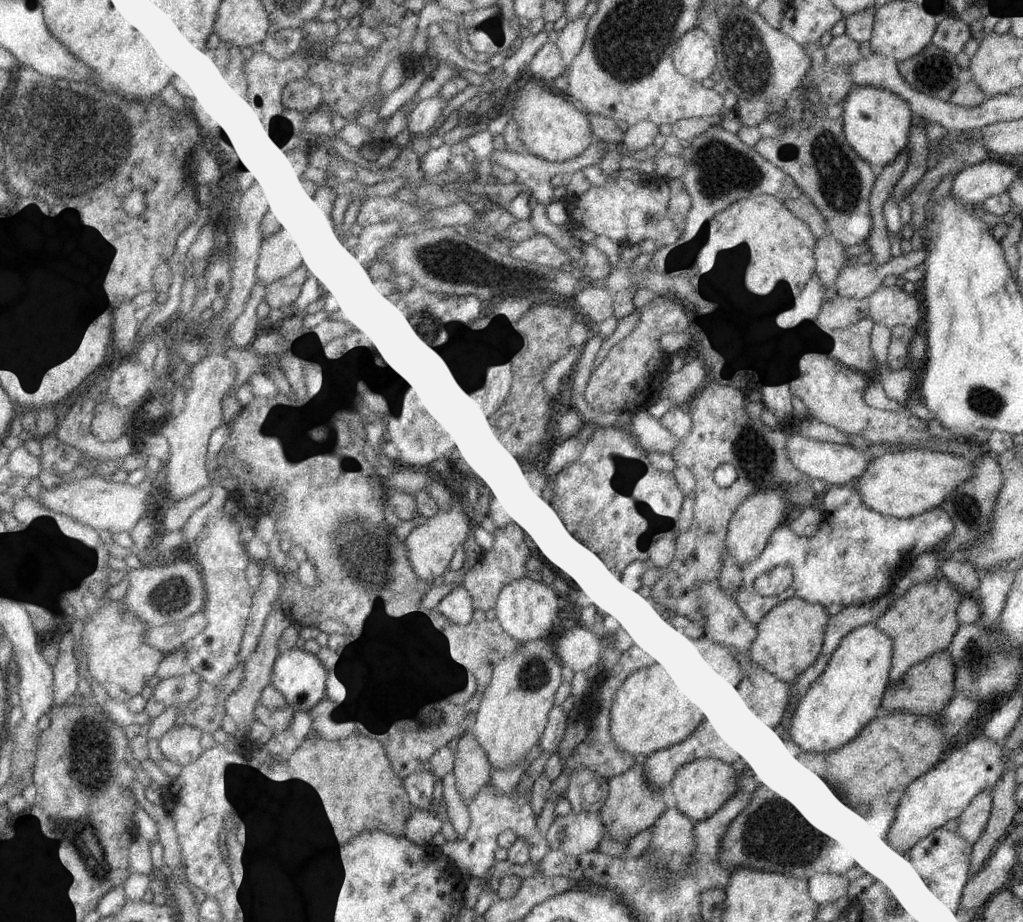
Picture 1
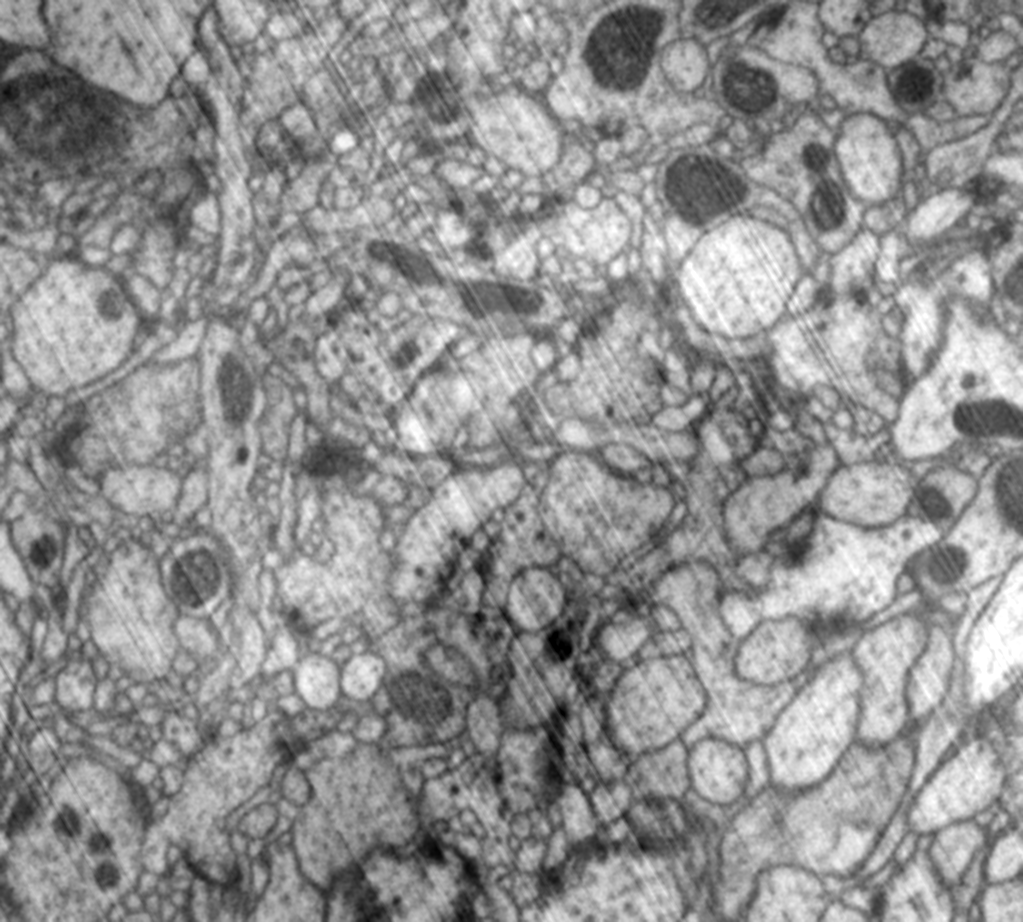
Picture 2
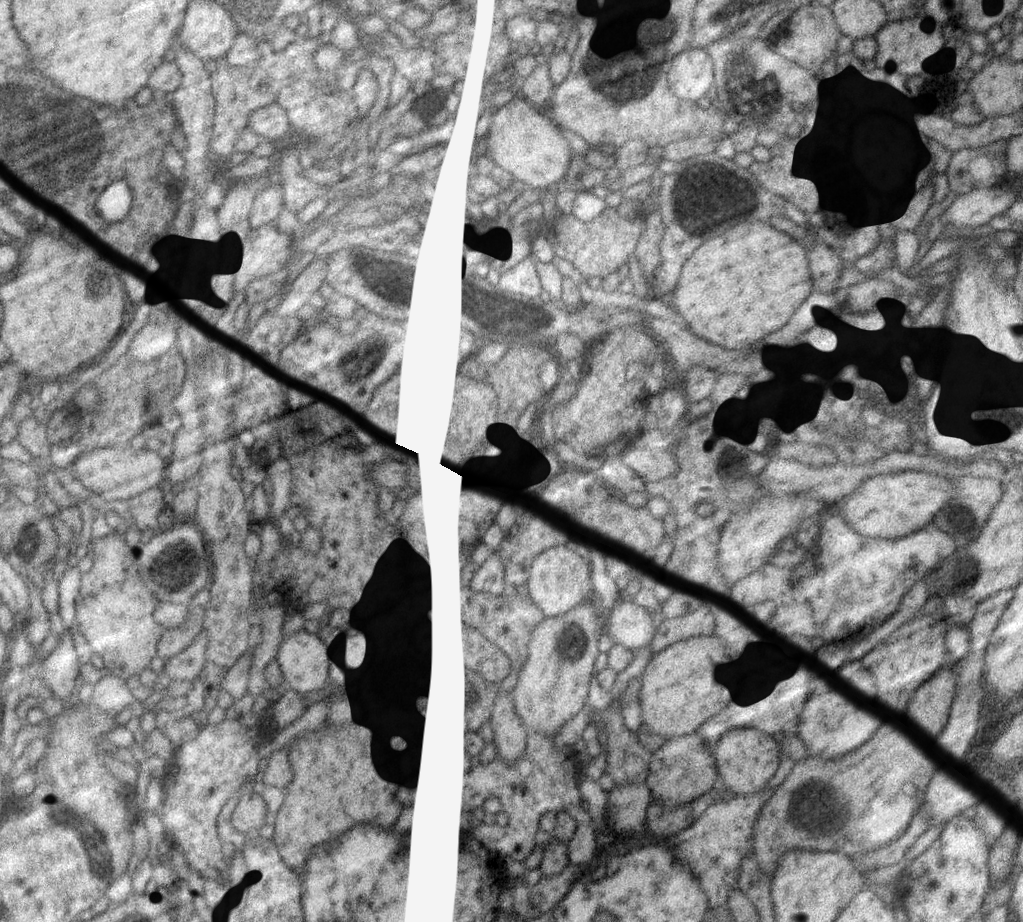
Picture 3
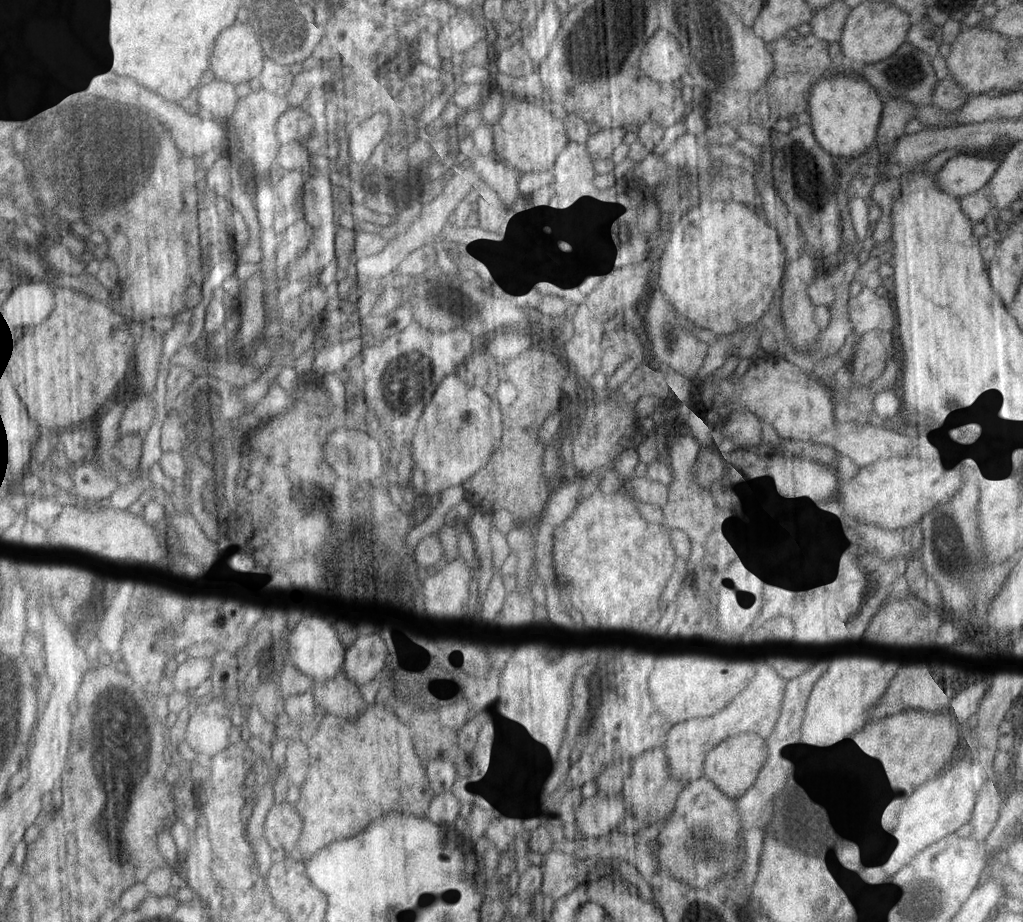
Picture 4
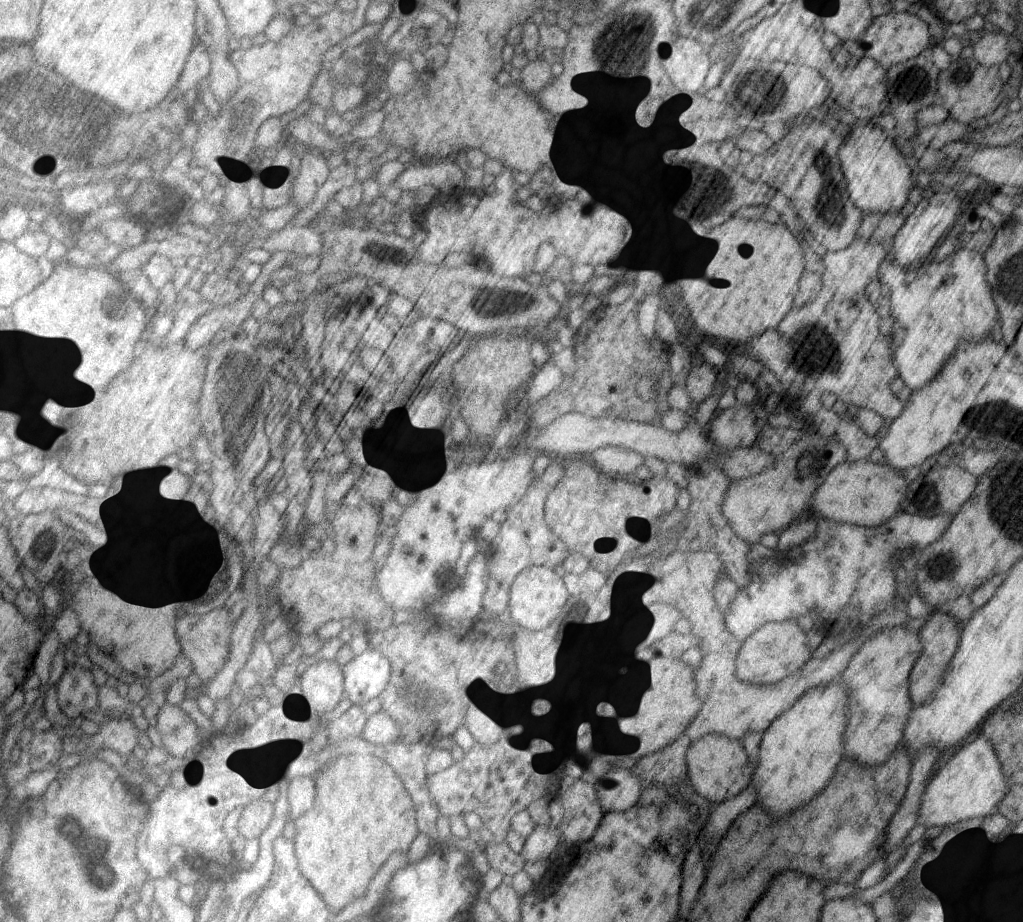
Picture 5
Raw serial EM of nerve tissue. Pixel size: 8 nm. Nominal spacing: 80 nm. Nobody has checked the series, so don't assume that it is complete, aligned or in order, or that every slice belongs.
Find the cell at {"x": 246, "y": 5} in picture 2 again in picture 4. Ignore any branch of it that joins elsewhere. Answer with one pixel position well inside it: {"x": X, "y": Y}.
{"x": 239, "y": 57}

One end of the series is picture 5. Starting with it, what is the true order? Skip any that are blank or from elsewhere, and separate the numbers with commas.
5, 2, 3, 1, 4

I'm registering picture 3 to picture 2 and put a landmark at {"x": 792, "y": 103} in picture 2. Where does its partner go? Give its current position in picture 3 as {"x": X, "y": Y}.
{"x": 807, "y": 110}

